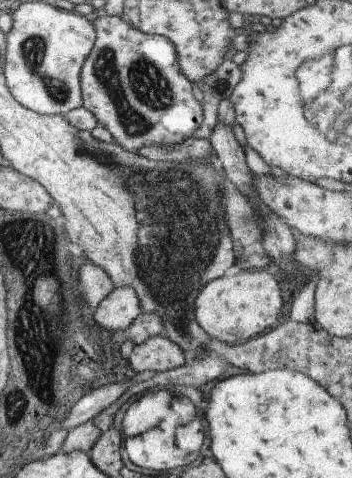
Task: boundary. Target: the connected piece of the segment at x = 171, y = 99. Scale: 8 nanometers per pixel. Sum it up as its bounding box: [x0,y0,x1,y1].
[79,16,203,152]

